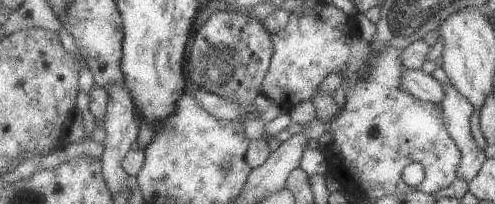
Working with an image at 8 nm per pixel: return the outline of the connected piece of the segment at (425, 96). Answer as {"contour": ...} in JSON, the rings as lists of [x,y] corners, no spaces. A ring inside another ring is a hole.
{"contour":[[[406,69],[401,78],[401,88],[421,102],[445,102],[445,90],[441,82],[422,70]]]}

